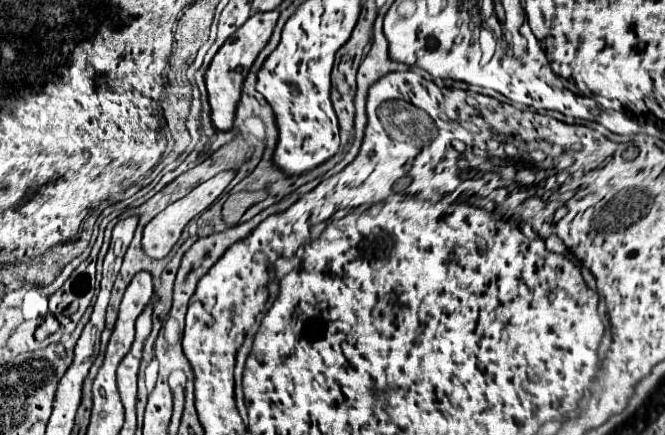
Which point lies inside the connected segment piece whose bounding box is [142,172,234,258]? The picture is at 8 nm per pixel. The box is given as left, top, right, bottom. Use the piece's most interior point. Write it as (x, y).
(162, 232)

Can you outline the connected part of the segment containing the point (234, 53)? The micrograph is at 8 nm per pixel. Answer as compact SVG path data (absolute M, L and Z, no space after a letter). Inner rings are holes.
M278 10L272 12L260 12L260 14L252 14L224 44L222 48L216 52L216 56L212 58L204 80L206 80L206 90L208 90L208 102L210 102L210 118L216 130L226 132L232 128L232 120L234 120L234 112L236 112L236 104L240 100L240 88L242 82L252 66L252 62L256 60L256 56L260 54L260 50L266 46L266 42L272 36L274 24L278 20Z

